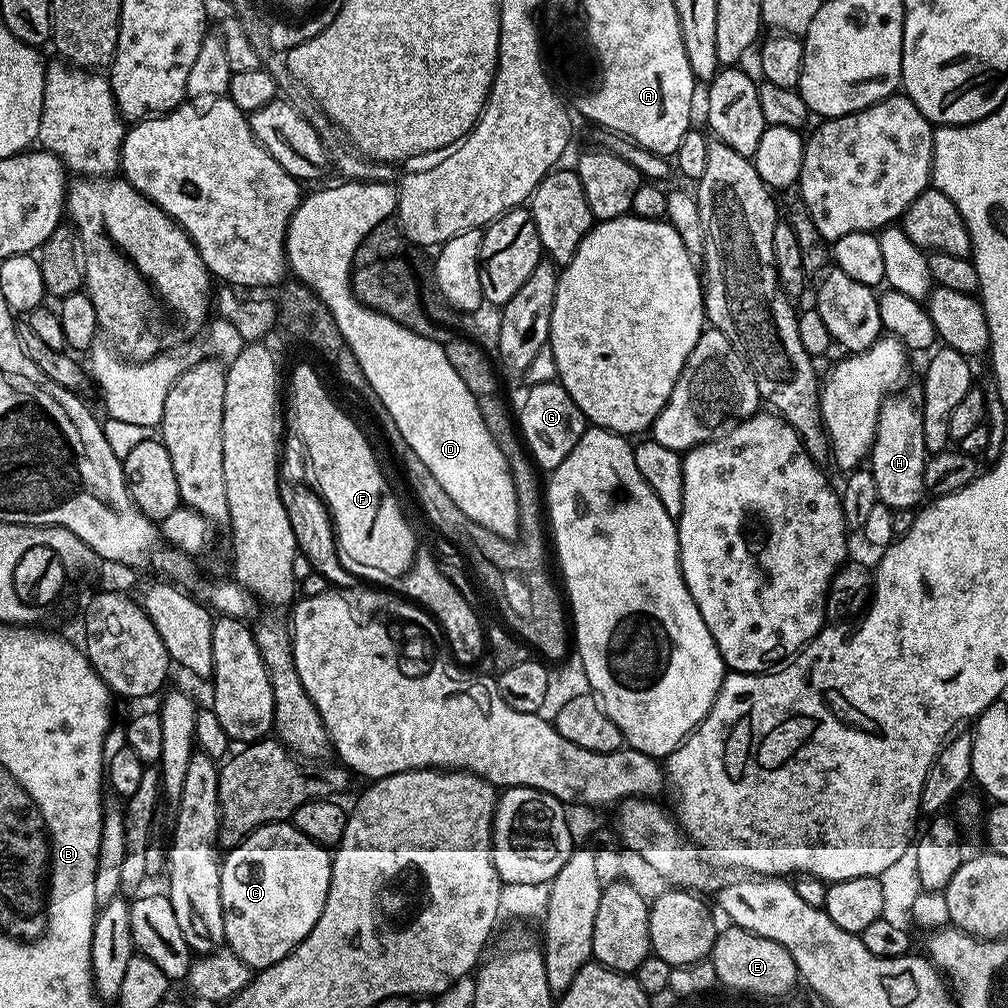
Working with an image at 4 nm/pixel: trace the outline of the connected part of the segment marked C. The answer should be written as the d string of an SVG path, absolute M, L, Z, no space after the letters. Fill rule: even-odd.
M290 822L263 824L241 840L234 848L227 849L220 865L222 910L224 911L224 944L250 969L259 970L274 966L286 958L314 930L314 922L326 906L330 890L333 853L327 847L315 844Z

